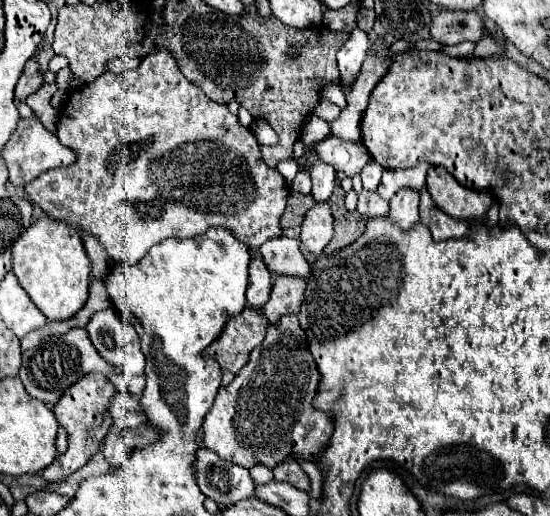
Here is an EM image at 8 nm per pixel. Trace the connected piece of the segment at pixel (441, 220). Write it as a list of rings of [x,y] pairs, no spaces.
[[[425,188],[419,194],[421,194],[421,202],[419,202],[421,224],[429,228],[435,242],[443,242],[443,240],[449,240],[449,238],[463,238],[463,236],[471,234],[471,228],[467,226],[467,222],[455,220],[455,218],[447,216],[445,212],[441,212],[433,204],[433,200],[431,200],[431,196]]]

